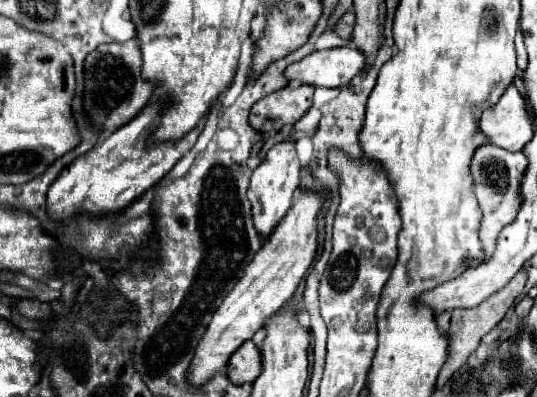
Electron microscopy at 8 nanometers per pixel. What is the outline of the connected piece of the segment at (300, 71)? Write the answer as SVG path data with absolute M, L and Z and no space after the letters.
M341 46L341 48L331 48L331 50L317 50L303 60L291 64L287 68L287 78L299 80L303 84L313 84L313 86L325 86L325 88L339 88L341 84L349 84L357 74L365 70L365 56L361 50L355 46Z

